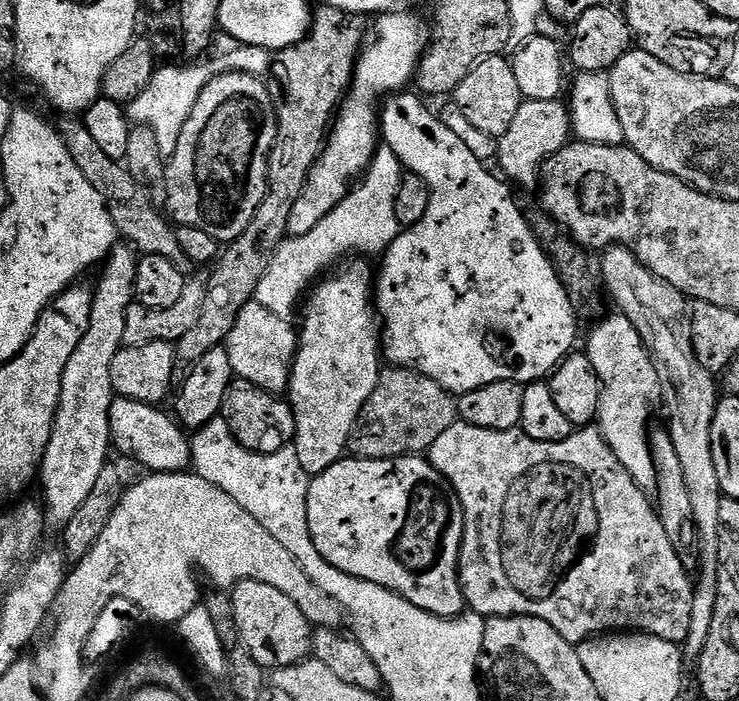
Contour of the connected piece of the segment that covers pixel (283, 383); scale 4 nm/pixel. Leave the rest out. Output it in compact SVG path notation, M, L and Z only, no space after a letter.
M255 302L242 306L234 330L230 330L226 347L230 354L233 377L250 382L267 392L284 394L292 383L292 363L296 360L298 332L291 319L284 320Z

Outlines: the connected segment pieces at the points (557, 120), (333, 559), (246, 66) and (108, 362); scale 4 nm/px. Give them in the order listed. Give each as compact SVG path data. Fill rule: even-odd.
M525 99L514 117L514 123L510 125L510 130L506 130L506 134L498 138L498 165L500 164L501 168L499 171L513 185L535 185L540 169L551 156L558 154L558 150L562 150L565 144L569 143L572 135L572 114L569 105L563 99L550 101Z
M423 455L399 456L389 460L355 459L342 459L322 475L311 477L306 514L318 554L322 554L330 566L396 592L430 614L445 618L461 615L466 608L460 585L464 511L448 479Z
M241 45L231 54L215 55L212 60L194 62L192 66L178 68L176 66L159 67L146 90L142 92L134 103L128 106L129 117L136 124L144 124L155 130L158 137L159 149L164 158L172 157L177 149L178 138L181 136L182 127L189 120L190 114L201 97L202 90L215 77L228 72L250 73L252 76L263 77L267 75L274 63L274 54L271 49L264 47L250 47Z
M117 243L109 252L102 264L104 273L100 276L100 285L94 288L88 329L62 374L62 394L56 421L38 469L38 484L44 487L42 507L47 519L51 523L53 520L57 526L67 524L74 514L78 514L78 506L90 498L90 490L94 490L98 474L102 474L104 465L110 460L110 406L114 399L110 366L114 366L114 358L125 347L126 310L136 295L137 263L137 249L127 243Z

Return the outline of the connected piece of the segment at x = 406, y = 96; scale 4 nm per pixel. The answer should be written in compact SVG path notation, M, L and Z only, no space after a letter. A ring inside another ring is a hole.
M401 90L389 95L382 104L380 124L383 141L397 154L403 167L408 172L413 172L423 178L427 182L429 190L432 191L430 206L422 218L422 222L401 231L396 241L383 253L384 265L378 268L374 276L374 303L379 319L382 321L383 355L389 365L398 368L412 368L415 372L421 372L453 394L478 390L478 386L490 386L490 382L512 380L516 384L525 385L543 381L545 377L555 372L560 361L565 360L577 347L576 323L578 323L578 317L570 302L568 292L560 280L560 275L554 270L552 259L544 253L544 247L540 245L531 226L528 225L525 209L520 209L519 202L512 197L511 190L513 191L513 189L495 171L492 173L488 169L491 167L485 161L474 158L473 152L454 135L454 130L450 130L450 126L446 126L443 119L437 113L435 116L423 102L425 103L415 91Z

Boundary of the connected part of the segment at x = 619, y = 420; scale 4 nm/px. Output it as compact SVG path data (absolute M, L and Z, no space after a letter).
M623 314L615 315L605 315L599 321L601 324L589 334L586 347L590 363L594 365L594 370L598 370L598 378L602 382L598 427L610 450L614 450L618 462L626 466L638 486L652 490L656 486L656 471L648 419L652 416L652 403L662 396L660 371L656 369L652 353L644 338L638 334L634 322L630 322L630 318Z

